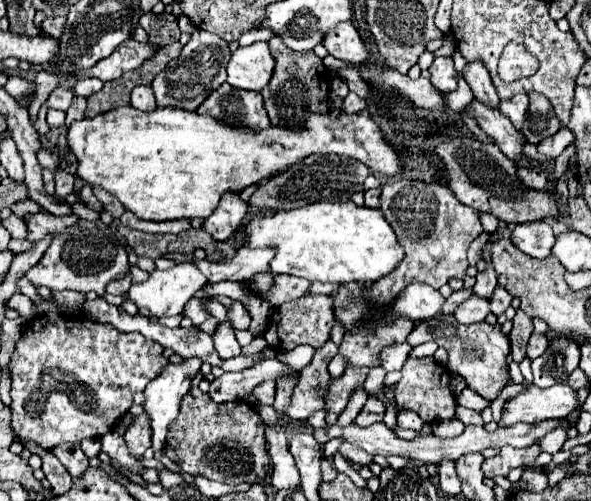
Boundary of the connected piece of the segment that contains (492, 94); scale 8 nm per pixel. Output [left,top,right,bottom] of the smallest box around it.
[462,60,500,108]

